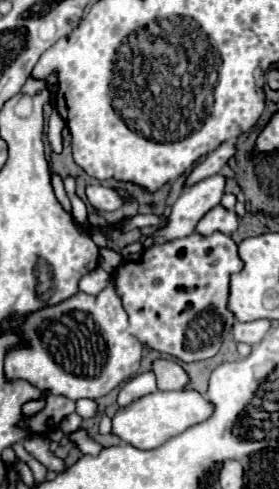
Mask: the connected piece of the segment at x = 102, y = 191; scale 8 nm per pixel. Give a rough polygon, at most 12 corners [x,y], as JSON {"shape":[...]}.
{"shape":[[87,186],[95,210],[117,210],[123,198],[105,186]]}

